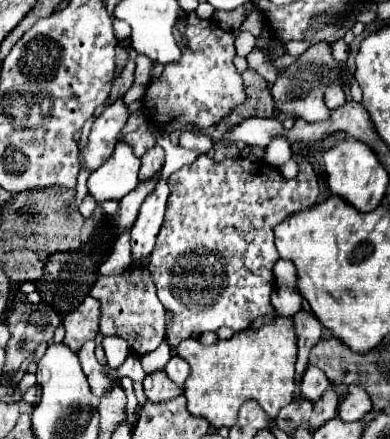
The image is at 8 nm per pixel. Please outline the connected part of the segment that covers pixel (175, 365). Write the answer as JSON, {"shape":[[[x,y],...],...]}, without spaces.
{"shape":[[[177,354],[171,356],[171,360],[167,362],[165,366],[165,374],[177,384],[177,386],[183,386],[185,384],[185,378],[189,376],[189,366],[185,366],[183,358],[179,358]]]}

